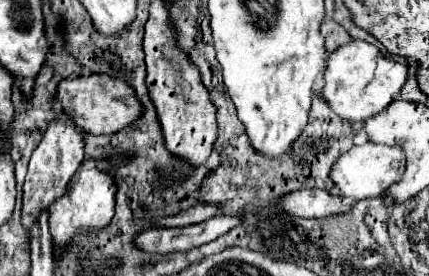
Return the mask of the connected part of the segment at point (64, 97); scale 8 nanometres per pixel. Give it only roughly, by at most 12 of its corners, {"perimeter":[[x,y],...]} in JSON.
{"perimeter":[[110,75],[62,79],[56,99],[92,135],[110,135],[142,111]]}

